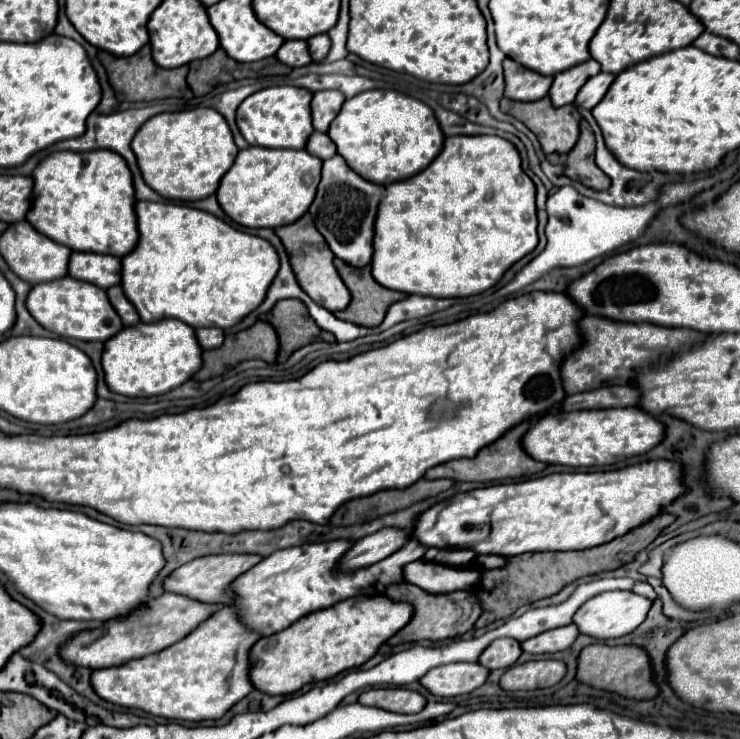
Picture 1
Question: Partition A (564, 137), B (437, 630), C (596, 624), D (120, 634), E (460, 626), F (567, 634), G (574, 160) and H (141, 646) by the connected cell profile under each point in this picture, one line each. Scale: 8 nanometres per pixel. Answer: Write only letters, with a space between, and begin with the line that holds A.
A
B E
C
D H
F
G

